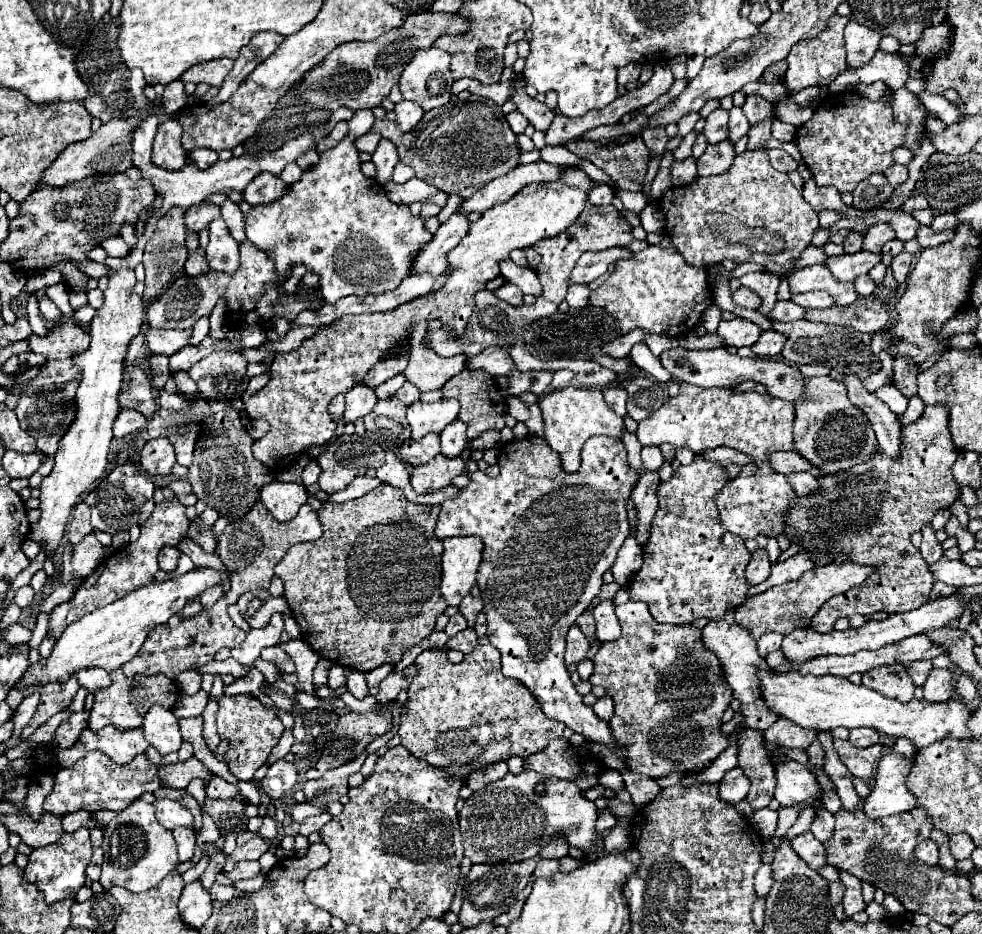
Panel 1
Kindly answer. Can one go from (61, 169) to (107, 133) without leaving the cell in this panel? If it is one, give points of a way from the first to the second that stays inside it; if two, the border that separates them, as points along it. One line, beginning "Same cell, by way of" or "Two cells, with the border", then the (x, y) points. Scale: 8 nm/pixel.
Same cell, by way of (84, 156)

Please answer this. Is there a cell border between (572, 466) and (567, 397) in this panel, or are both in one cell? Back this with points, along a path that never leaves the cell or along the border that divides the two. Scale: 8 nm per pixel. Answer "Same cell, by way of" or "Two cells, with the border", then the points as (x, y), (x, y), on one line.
Same cell, by way of (574, 450), (563, 420)

